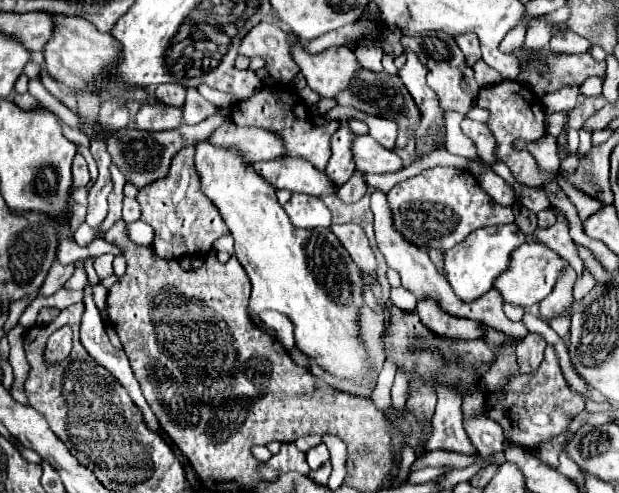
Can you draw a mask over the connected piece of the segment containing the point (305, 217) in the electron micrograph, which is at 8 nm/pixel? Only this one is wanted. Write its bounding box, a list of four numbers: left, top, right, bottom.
[284,194,332,230]

